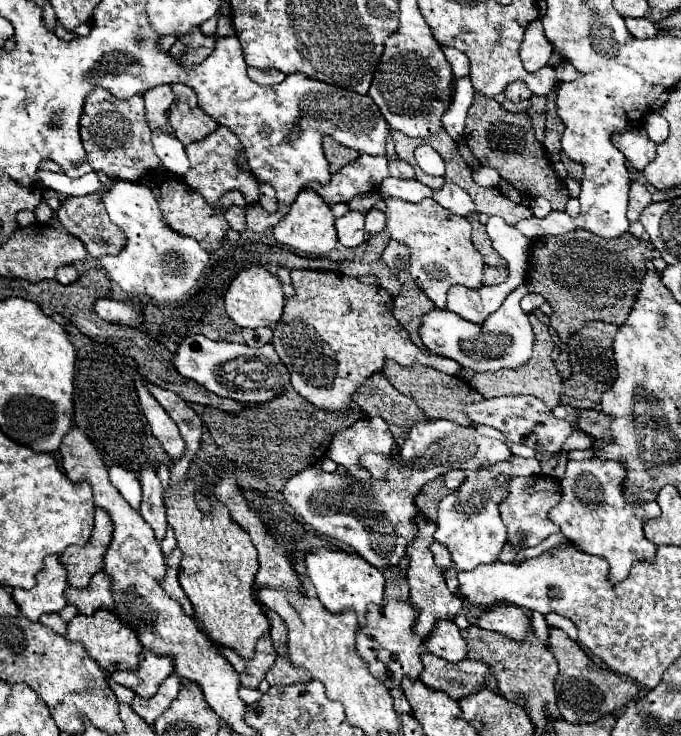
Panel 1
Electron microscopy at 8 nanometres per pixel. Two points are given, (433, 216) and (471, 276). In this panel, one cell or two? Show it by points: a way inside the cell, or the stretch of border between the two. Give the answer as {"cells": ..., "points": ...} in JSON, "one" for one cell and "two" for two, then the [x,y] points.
{"cells":"one","points":[[453,247]]}

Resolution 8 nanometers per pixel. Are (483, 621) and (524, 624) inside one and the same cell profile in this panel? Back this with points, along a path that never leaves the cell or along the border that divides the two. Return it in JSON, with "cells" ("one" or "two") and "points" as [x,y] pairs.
{"cells":"one","points":[[497,616]]}

